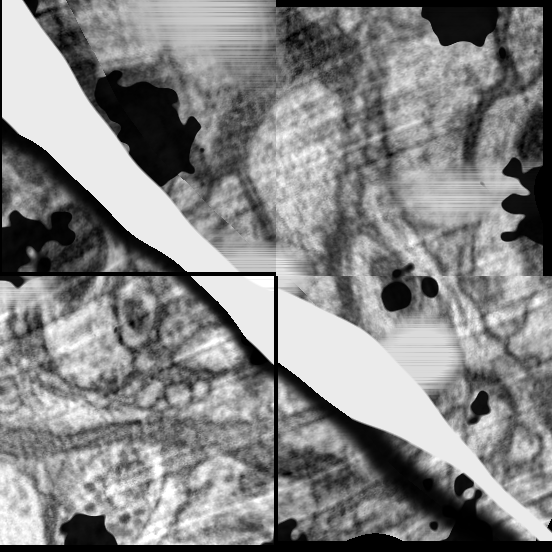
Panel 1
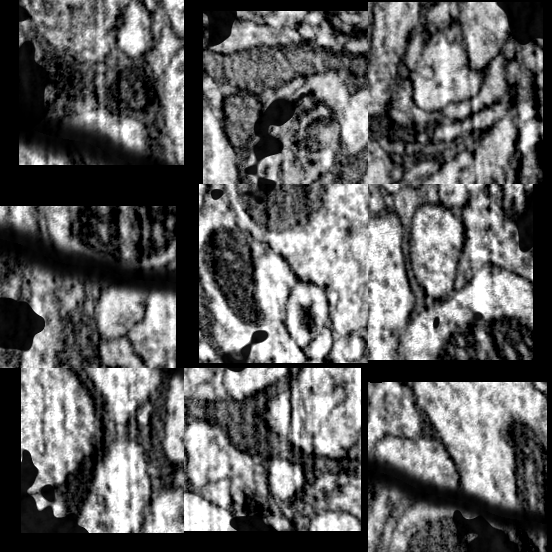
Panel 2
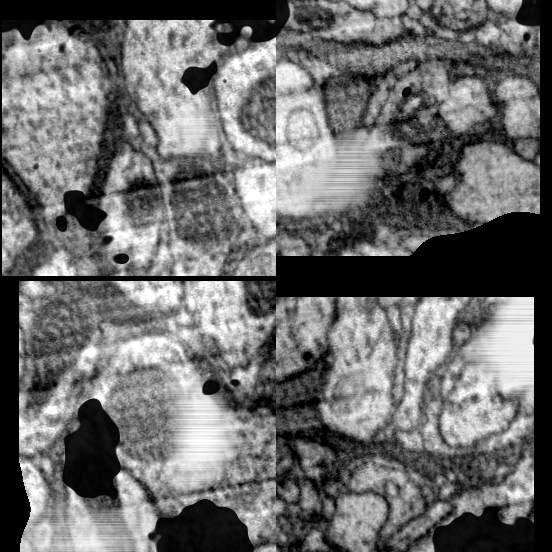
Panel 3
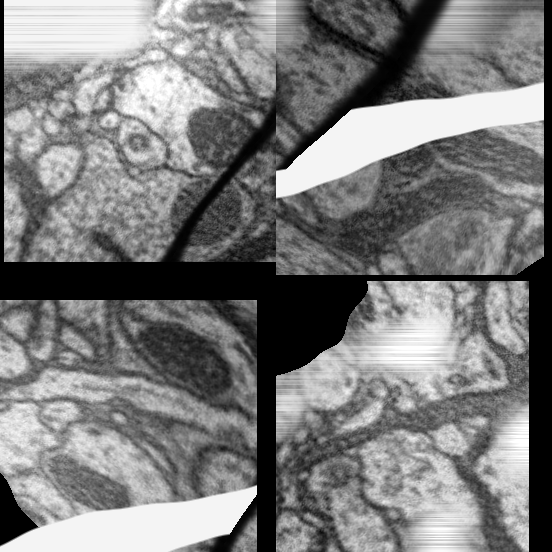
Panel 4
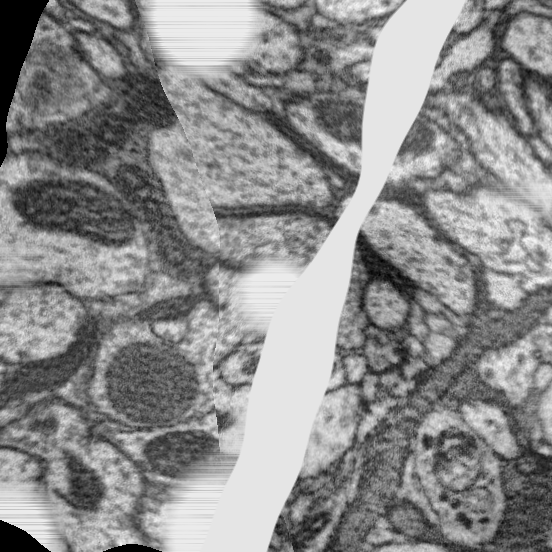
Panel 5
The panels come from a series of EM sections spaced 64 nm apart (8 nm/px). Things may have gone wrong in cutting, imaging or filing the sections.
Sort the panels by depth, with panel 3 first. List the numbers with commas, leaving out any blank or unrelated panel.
3, 2, 5, 4, 1

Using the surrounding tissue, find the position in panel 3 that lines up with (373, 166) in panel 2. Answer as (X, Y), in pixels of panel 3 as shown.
(399, 499)

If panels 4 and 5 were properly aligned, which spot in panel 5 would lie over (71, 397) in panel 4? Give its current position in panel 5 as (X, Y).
(467, 35)

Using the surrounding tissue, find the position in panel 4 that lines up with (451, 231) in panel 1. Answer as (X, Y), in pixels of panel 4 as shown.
(181, 458)

